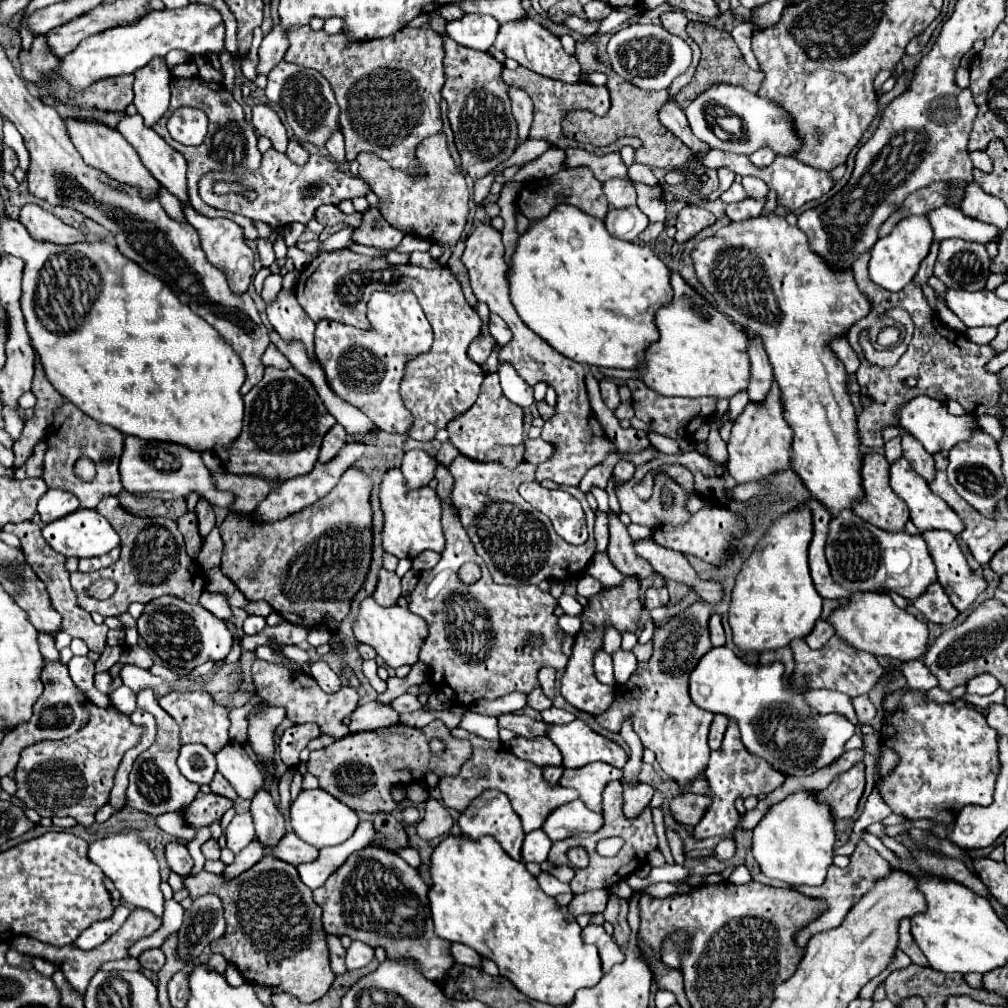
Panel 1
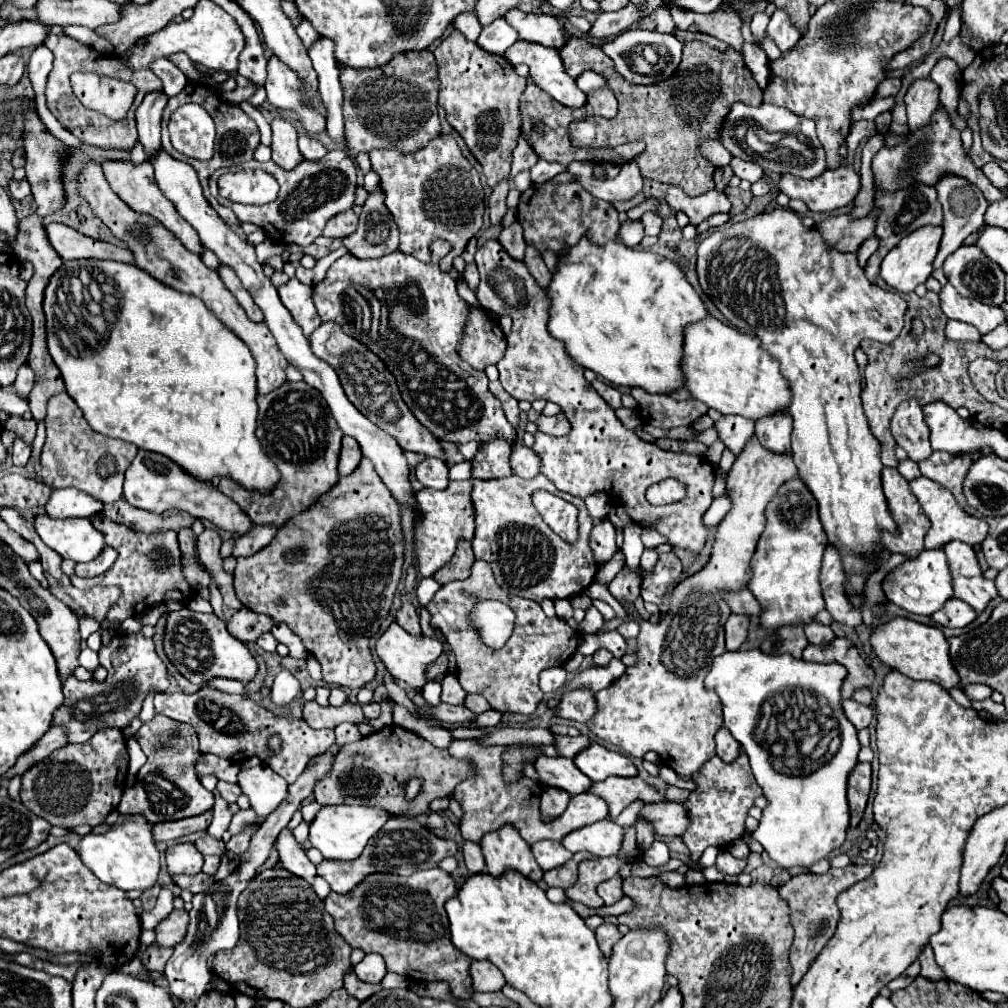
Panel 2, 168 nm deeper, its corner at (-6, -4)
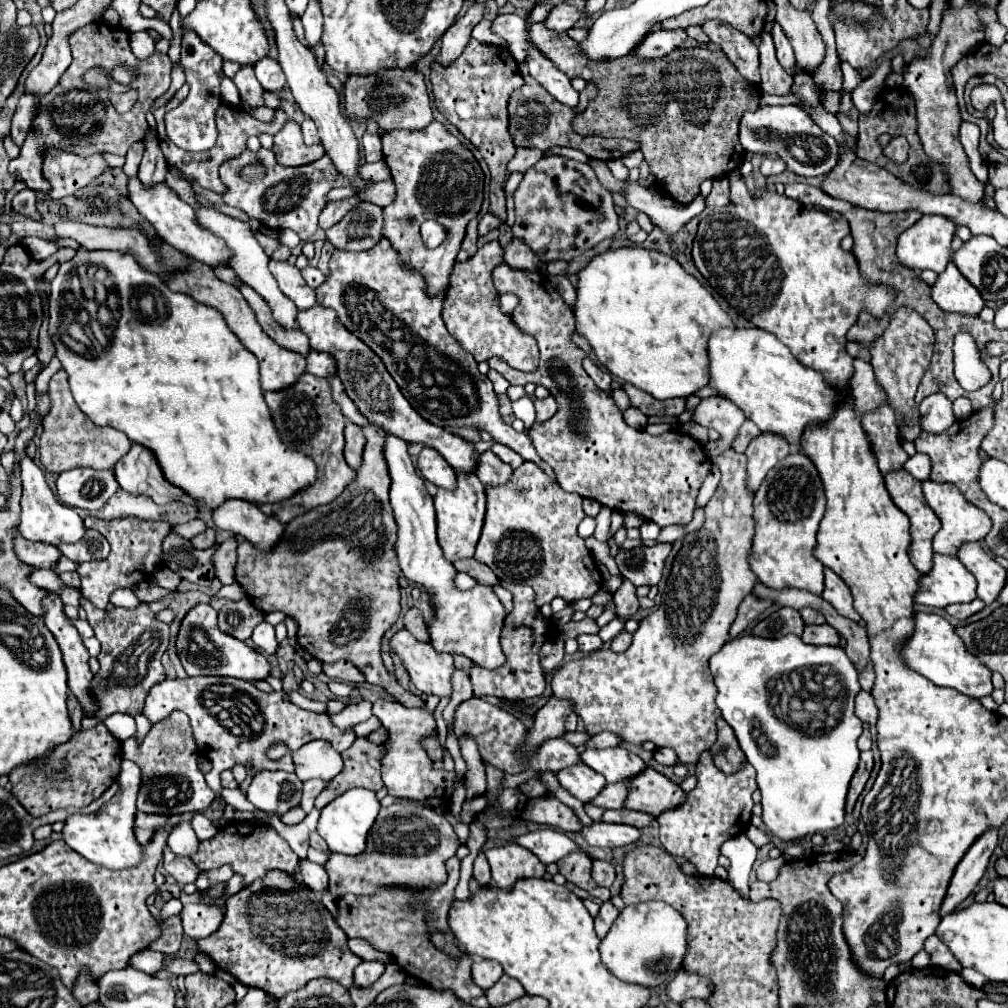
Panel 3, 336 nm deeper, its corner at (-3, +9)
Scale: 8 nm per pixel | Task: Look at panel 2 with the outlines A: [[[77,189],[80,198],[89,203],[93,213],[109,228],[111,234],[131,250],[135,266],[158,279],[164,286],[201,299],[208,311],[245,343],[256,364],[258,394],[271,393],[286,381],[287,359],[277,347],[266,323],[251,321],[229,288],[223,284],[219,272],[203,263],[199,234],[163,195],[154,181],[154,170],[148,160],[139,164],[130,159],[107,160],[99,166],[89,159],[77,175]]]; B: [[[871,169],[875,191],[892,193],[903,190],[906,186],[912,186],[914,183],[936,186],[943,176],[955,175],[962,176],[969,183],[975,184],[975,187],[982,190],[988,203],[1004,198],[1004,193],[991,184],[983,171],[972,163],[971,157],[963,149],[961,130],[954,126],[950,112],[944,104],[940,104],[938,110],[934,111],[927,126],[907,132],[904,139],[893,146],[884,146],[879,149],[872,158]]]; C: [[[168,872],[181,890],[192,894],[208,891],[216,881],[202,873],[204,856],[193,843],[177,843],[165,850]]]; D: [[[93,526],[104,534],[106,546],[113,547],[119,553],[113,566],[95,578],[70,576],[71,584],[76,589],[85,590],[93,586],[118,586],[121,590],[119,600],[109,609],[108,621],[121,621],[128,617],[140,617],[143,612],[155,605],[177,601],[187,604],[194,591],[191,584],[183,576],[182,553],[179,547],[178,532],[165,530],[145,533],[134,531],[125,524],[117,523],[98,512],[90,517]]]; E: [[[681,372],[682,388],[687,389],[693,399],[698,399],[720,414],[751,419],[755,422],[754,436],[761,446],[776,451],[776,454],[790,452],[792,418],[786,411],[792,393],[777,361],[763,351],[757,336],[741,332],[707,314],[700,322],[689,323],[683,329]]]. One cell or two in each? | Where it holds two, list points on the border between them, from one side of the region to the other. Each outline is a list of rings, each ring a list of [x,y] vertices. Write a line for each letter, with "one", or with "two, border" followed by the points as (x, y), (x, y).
A: two, border (100, 166), (106, 182), (122, 200), (135, 210), (156, 218), (187, 249), (199, 254)
B: one
C: two, border (201, 872), (191, 875), (174, 874), (172, 876)
D: one
E: two, border (785, 412), (769, 413), (760, 417), (755, 422)

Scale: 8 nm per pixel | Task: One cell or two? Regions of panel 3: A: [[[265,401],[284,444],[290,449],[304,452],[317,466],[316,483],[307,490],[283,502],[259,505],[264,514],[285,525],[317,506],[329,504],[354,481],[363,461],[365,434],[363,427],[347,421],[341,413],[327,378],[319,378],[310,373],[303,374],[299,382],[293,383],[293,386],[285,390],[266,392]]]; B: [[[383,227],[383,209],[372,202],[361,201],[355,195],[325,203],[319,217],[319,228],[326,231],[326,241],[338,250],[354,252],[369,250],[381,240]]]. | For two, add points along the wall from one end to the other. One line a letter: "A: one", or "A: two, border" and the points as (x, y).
A: two, border (347, 421), (343, 431), (343, 456), (344, 460), (356, 470)
B: two, border (360, 200), (341, 219), (325, 230)

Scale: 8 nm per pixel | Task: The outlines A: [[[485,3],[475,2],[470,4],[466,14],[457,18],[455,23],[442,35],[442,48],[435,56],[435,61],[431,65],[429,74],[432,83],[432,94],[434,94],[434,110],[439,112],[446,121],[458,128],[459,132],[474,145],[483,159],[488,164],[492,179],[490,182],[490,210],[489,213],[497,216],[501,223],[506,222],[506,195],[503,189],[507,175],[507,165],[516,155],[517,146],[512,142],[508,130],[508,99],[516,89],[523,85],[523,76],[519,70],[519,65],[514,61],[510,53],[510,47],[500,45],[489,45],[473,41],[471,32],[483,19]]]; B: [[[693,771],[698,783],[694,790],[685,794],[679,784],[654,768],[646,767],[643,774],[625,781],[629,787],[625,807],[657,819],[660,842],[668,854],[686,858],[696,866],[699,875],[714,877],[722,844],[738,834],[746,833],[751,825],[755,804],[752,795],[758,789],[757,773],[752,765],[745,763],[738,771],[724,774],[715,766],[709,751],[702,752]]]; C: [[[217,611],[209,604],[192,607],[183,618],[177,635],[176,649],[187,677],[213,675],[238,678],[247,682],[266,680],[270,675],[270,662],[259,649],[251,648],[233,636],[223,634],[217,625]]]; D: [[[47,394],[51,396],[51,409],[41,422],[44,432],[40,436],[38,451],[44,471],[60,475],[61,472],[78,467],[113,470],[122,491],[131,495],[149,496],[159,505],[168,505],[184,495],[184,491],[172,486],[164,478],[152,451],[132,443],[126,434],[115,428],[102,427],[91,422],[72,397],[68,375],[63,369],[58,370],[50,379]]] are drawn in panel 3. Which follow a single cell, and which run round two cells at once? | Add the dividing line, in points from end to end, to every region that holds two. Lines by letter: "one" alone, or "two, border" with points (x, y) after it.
A: two, border (471, 39), (465, 45), (460, 55), (448, 65), (442, 66), (434, 61)
B: two, border (685, 794), (682, 802), (671, 809), (663, 811), (656, 818)
C: one
D: two, border (133, 443), (113, 465), (113, 469)

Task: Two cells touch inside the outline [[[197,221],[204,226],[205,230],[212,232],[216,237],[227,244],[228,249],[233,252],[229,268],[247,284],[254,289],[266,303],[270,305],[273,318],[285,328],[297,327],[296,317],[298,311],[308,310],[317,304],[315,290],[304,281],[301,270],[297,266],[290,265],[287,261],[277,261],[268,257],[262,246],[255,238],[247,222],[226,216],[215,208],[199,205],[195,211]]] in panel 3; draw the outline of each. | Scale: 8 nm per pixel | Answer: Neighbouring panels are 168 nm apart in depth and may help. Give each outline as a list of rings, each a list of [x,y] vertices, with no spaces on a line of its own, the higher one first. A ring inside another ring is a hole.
[[[199,205],[195,213],[197,221],[204,226],[205,230],[212,232],[216,237],[224,240],[228,249],[233,252],[229,268],[232,268],[232,271],[238,274],[243,284],[250,286],[250,288],[254,289],[266,300],[266,303],[270,305],[273,318],[281,326],[285,326],[285,328],[297,327],[296,317],[298,315],[298,309],[296,305],[293,305],[292,301],[289,301],[287,296],[281,293],[277,281],[269,270],[269,260],[271,258],[266,255],[262,246],[258,244],[259,242],[256,240],[255,234],[253,234],[250,226],[248,226],[249,224],[221,214],[215,208],[205,207],[204,205]]]
[[[269,260],[269,270],[277,281],[281,293],[287,296],[298,311],[308,310],[317,304],[315,290],[304,281],[301,270],[287,261]]]

